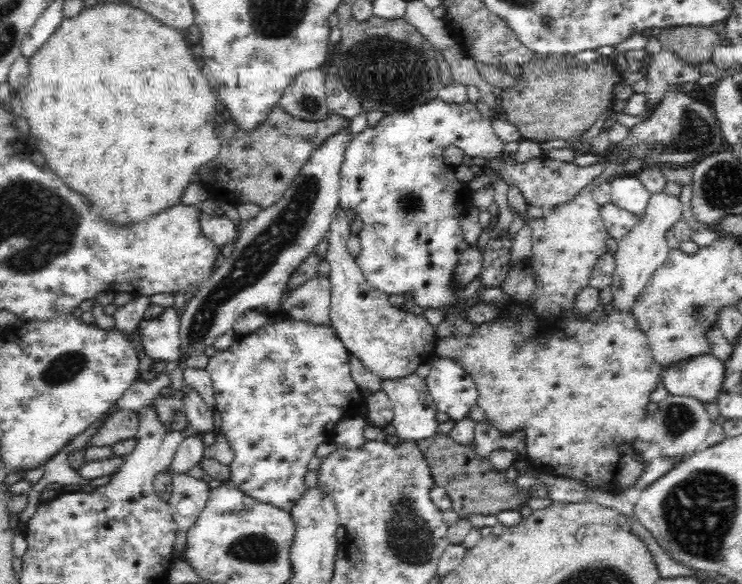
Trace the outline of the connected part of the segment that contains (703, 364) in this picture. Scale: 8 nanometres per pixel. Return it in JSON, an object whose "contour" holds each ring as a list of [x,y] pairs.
{"contour":[[[696,354],[662,368],[660,382],[668,395],[713,402],[724,376],[724,363],[712,354]]]}

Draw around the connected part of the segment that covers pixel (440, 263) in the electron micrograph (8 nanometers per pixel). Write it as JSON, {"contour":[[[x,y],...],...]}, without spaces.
{"contour":[[[437,97],[406,112],[384,114],[375,126],[366,127],[362,132],[354,134],[341,164],[339,207],[354,210],[361,218],[361,251],[355,261],[365,279],[381,295],[403,295],[410,292],[414,304],[424,310],[440,309],[444,312],[442,320],[449,320],[453,327],[451,335],[456,338],[469,337],[480,326],[465,319],[469,309],[466,307],[468,303],[461,296],[465,286],[459,284],[454,277],[460,255],[468,248],[460,219],[471,208],[472,192],[456,179],[456,167],[445,163],[443,152],[449,146],[454,146],[464,151],[468,160],[475,156],[486,160],[500,156],[504,143],[494,134],[491,121],[484,119],[478,108],[469,101],[456,104],[444,102]]]}

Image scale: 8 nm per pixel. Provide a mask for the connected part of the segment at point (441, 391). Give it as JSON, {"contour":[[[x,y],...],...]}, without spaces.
{"contour":[[[433,357],[430,365],[430,374],[424,380],[437,412],[448,415],[449,420],[454,420],[454,422],[460,422],[463,418],[470,417],[471,410],[477,406],[479,396],[474,379],[453,358]]]}

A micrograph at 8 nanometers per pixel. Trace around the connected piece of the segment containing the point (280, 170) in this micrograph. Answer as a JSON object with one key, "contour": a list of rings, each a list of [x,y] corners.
{"contour":[[[276,105],[268,118],[252,132],[242,131],[234,121],[219,122],[218,126],[220,152],[198,168],[196,174],[200,176],[200,182],[213,199],[220,199],[218,194],[222,194],[224,198],[236,198],[238,204],[257,204],[262,210],[276,204],[284,196],[312,152],[320,148],[329,136],[350,126],[350,119],[329,113],[324,120],[310,122],[294,118]]]}

